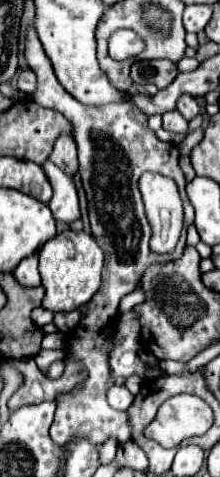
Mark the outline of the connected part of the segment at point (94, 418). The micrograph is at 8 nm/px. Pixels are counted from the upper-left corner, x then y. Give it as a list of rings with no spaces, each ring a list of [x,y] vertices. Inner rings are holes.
[[[32,26],[26,28],[26,50],[24,58],[28,68],[38,78],[38,88],[30,94],[30,98],[44,106],[58,110],[74,124],[74,140],[78,146],[78,160],[80,160],[80,176],[82,186],[88,196],[88,214],[90,214],[90,226],[92,234],[98,242],[98,246],[106,254],[104,262],[104,276],[102,286],[94,294],[92,302],[84,308],[80,326],[76,328],[78,334],[70,336],[68,348],[72,350],[70,360],[82,360],[88,378],[80,382],[76,388],[72,388],[68,394],[56,398],[58,408],[54,422],[50,426],[50,438],[56,444],[66,444],[68,440],[80,436],[90,440],[92,444],[102,444],[108,438],[116,438],[120,444],[126,440],[132,440],[132,432],[128,426],[126,412],[110,408],[106,402],[106,390],[114,384],[108,368],[108,344],[114,334],[116,322],[118,322],[118,302],[124,294],[136,290],[144,270],[151,264],[165,264],[180,258],[186,246],[187,229],[194,222],[194,208],[190,206],[186,198],[186,180],[182,176],[182,170],[178,166],[178,148],[172,142],[162,142],[156,138],[156,134],[148,128],[148,118],[132,104],[104,104],[104,106],[84,106],[76,98],[72,98],[54,76],[50,60],[44,56],[44,48],[36,36],[36,30]],[[142,172],[158,172],[162,176],[172,178],[178,184],[180,196],[182,196],[184,209],[183,231],[172,253],[156,254],[150,250],[150,226],[144,216],[142,198],[138,192],[138,178]]]

